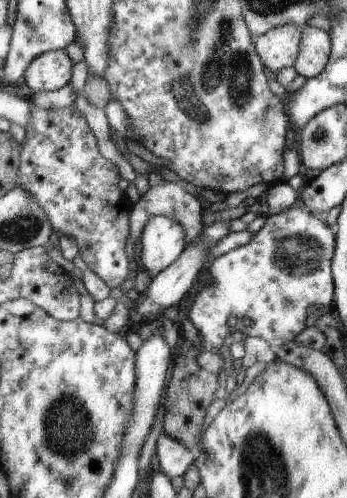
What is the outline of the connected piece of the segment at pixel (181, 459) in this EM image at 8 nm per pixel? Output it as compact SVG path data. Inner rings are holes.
M164 432L157 439L155 452L161 470L171 479L178 476L183 477L196 457L195 452L191 451L184 443Z

